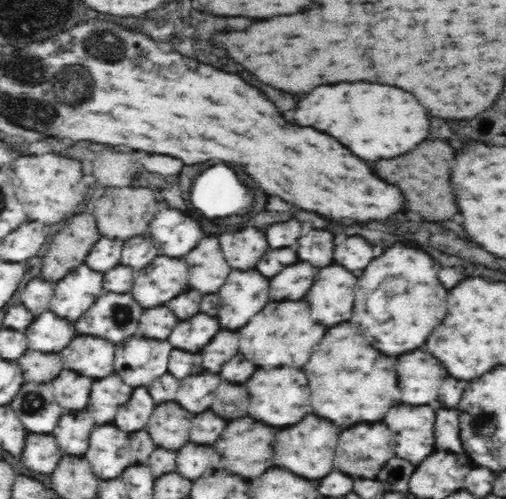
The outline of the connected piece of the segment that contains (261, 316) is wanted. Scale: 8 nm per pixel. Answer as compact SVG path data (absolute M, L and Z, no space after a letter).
M269 302L259 314L255 314L255 318L251 318L247 326L239 330L239 338L249 340L239 342L239 350L263 370L279 366L303 368L311 356L311 348L321 340L325 330L325 326L319 326L311 318L307 302Z

